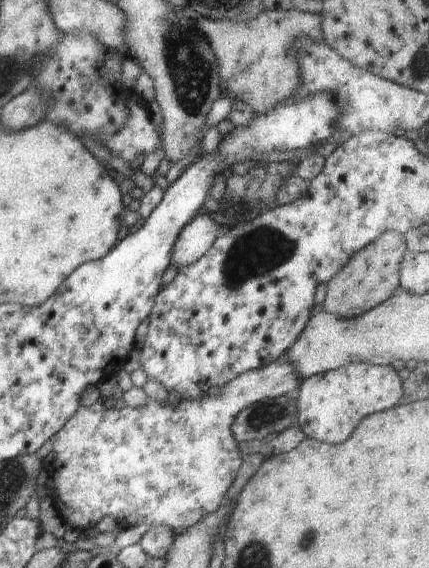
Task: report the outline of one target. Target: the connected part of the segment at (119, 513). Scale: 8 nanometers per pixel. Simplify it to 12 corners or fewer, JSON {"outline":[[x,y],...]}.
{"outline":[[283,357],[221,395],[80,406],[53,435],[67,528],[189,529],[246,454],[232,425],[296,394]]}

